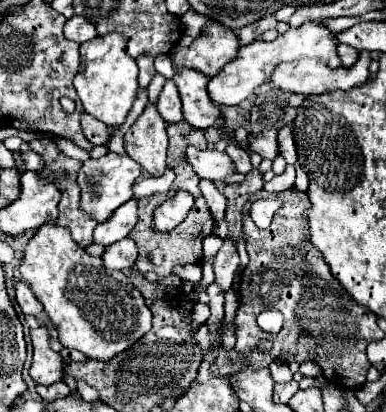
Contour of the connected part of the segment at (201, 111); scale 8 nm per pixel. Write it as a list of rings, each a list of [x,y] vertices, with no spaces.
[[[178,67],[174,71],[172,81],[176,83],[182,99],[182,111],[184,119],[196,127],[196,129],[206,129],[214,123],[220,123],[220,111],[218,107],[210,101],[206,93],[208,77],[196,69],[186,69]]]

